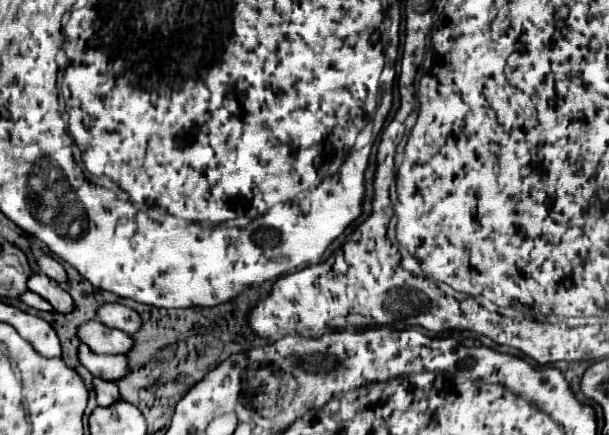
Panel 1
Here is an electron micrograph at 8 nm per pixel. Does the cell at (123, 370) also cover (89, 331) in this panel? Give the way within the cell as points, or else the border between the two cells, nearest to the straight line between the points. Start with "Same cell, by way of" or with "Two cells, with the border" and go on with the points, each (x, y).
Two cells, with the border (83, 343), (86, 344), (86, 346), (89, 346), (90, 350), (92, 350), (92, 352), (95, 352), (96, 354), (128, 355)

